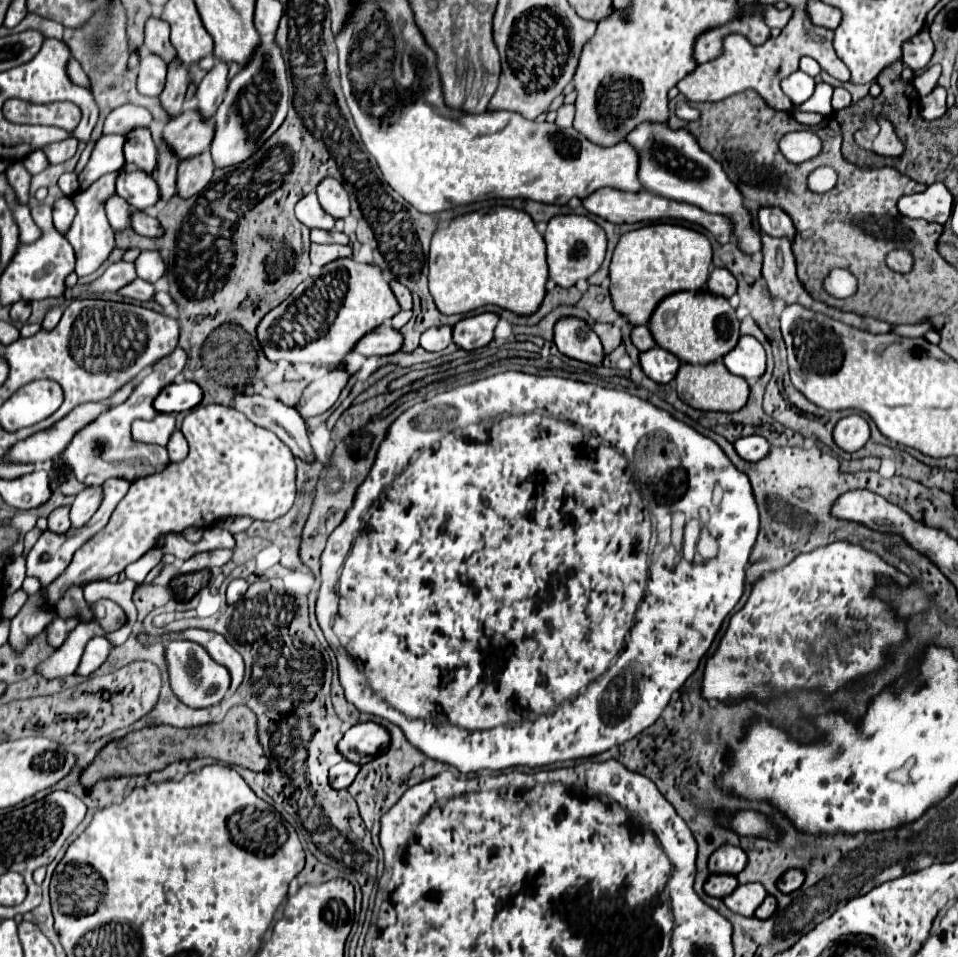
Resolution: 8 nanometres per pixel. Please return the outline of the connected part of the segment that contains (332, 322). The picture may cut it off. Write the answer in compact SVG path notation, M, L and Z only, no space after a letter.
M342 258L324 266L316 280L304 280L280 306L270 310L256 326L256 338L264 356L272 362L344 364L344 356L352 352L362 336L398 312L400 304L382 278L380 268Z

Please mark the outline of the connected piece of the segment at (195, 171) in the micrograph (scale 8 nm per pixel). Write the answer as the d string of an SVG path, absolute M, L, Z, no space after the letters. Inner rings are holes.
M202 152L200 156L180 162L176 194L180 198L192 198L192 196L200 194L208 186L212 172L214 172L214 162L210 158L210 152Z

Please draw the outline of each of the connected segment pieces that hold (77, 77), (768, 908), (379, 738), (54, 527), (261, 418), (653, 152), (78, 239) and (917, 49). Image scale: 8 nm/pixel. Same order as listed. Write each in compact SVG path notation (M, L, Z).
M70 58L70 60L68 60L68 66L66 66L66 72L68 72L68 78L70 78L72 82L76 82L76 84L80 84L80 86L86 86L86 88L90 88L88 76L84 74L82 66L78 64L78 60Z
M766 896L764 902L758 906L758 910L754 912L754 916L766 920L770 914L774 914L774 910L776 910L776 898L774 896Z
M362 722L352 726L344 738L338 742L338 750L356 764L366 764L374 760L382 748L390 742L390 734L384 726L376 722Z
M68 506L64 508L56 508L50 516L48 516L48 528L54 534L66 534L70 530L70 518L68 518Z
M236 394L234 408L240 410L254 424L274 432L282 442L286 442L296 458L304 462L314 460L314 450L308 440L306 424L294 408L282 404L276 398L266 398L260 394Z
M646 122L644 126L638 126L634 134L630 134L628 142L636 146L642 158L640 174L642 174L642 182L646 182L646 190L662 194L664 198L670 198L670 200L694 204L710 214L726 216L732 222L732 236L734 236L736 248L742 254L752 256L762 250L760 232L752 224L750 210L744 206L744 198L740 190L728 180L722 166L714 162L714 158L710 158L710 154L706 154L698 146L696 138L690 132L670 130L668 126Z
M118 172L106 174L100 180L96 180L88 190L76 192L72 196L76 208L78 208L78 214L76 214L74 222L70 224L68 232L64 234L64 238L72 244L72 248L76 252L76 270L74 272L78 276L88 276L88 274L96 272L114 248L114 230L110 228L110 224L106 220L106 212L102 210L102 202L106 202L106 198L110 198L110 194L114 194L114 178L116 176L118 176Z
M924 26L916 36L912 36L908 42L902 44L902 60L908 68L924 70L934 54L934 44L930 40L928 28Z

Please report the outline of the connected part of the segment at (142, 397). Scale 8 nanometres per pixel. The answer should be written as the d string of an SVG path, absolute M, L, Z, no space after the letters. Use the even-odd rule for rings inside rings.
M176 348L172 354L168 354L166 358L158 360L154 364L154 372L148 374L138 386L136 390L132 392L132 396L110 408L108 412L100 414L90 426L82 428L74 438L72 442L68 444L68 448L52 460L52 468L56 472L50 474L50 490L54 492L62 482L64 482L64 466L72 470L72 474L76 476L78 482L84 482L84 484L100 484L104 482L106 478L126 478L130 482L138 480L138 478L144 478L148 474L154 474L154 472L160 472L162 468L168 466L168 452L166 448L162 446L152 446L152 444L136 444L132 438L130 438L130 424L132 420L136 418L142 418L142 420L150 420L154 418L154 398L158 396L158 392L168 386L184 368L186 364L186 352L182 348Z

